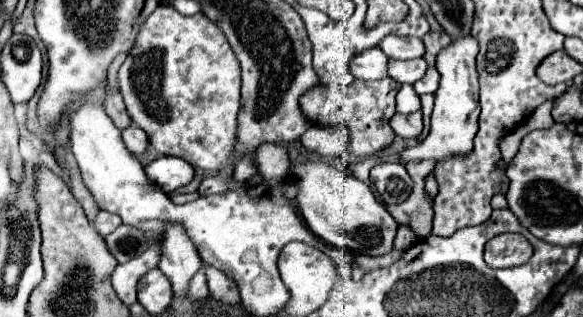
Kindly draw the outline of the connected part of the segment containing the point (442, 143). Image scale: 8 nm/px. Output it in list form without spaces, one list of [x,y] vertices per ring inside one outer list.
[[[465,36],[453,40],[441,54],[437,56],[437,70],[441,74],[439,90],[435,92],[435,108],[431,114],[431,130],[423,142],[413,148],[405,148],[401,152],[401,160],[433,160],[441,162],[451,156],[467,156],[473,150],[473,138],[479,130],[479,74],[475,70],[477,56],[477,40],[473,36]]]

